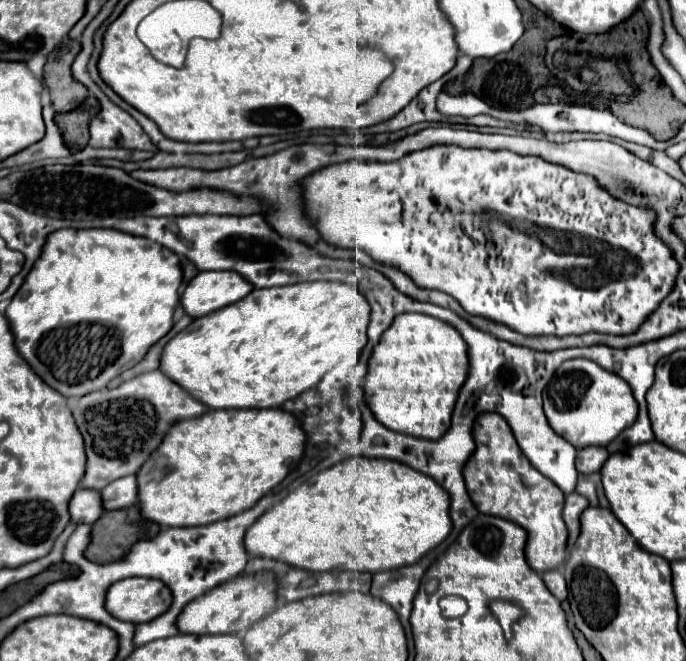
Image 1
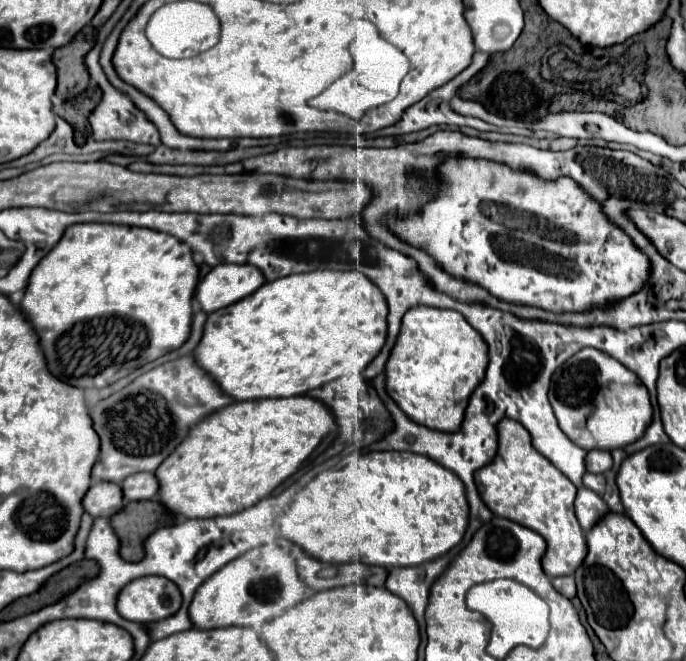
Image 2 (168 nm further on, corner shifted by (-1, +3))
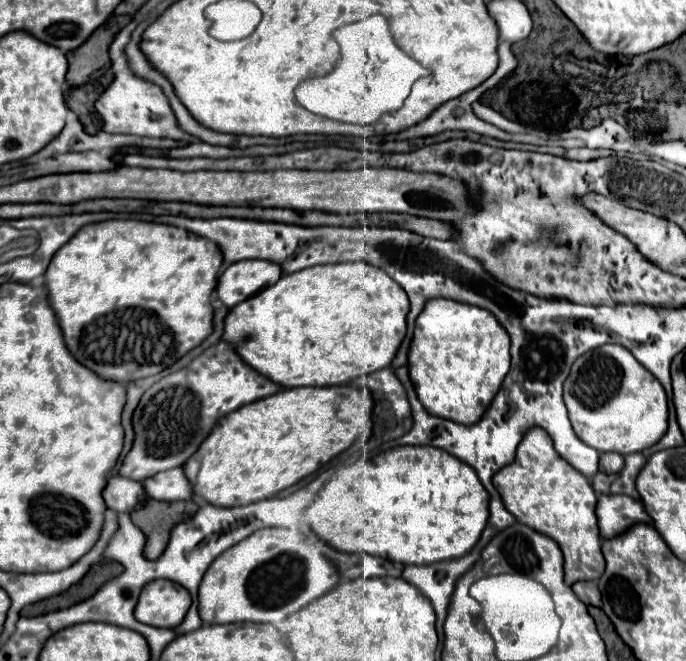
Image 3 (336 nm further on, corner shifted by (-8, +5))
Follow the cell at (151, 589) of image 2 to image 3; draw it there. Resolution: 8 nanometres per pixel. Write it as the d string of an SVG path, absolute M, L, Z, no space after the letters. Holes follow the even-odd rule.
M156 579L148 583L134 609L134 615L140 623L172 629L182 623L190 607L190 593L168 579Z

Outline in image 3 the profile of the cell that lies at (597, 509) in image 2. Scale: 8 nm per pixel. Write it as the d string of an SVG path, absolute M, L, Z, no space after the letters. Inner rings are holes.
M600 495L596 503L596 517L602 539L624 533L624 529L636 523L652 523L642 503L628 495Z

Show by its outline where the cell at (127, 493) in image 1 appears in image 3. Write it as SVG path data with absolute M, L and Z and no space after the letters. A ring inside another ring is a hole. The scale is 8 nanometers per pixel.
M182 467L162 471L158 475L152 475L142 481L144 491L148 497L158 501L180 501L180 499L192 499L192 489L188 479L184 477Z

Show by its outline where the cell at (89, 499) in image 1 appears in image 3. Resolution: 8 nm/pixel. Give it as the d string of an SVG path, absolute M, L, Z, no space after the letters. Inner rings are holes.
M118 475L106 483L102 497L104 497L104 503L108 509L112 509L116 513L122 513L122 511L130 513L144 503L146 493L144 493L140 481L124 479Z

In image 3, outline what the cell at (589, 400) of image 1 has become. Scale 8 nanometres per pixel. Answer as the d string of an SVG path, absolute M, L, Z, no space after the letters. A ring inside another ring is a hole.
M612 343L592 349L574 361L570 375L564 381L564 403L574 433L586 445L594 447L600 453L604 451L616 451L620 455L638 453L646 447L652 447L666 433L668 427L668 399L662 385L650 371L646 371L634 359L634 355L628 349Z

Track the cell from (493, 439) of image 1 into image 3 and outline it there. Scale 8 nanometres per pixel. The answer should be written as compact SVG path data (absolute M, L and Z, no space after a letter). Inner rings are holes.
M532 427L526 431L518 445L516 459L510 465L502 467L492 477L492 483L500 493L504 507L520 523L550 535L550 539L560 545L564 553L564 581L568 585L584 579L594 581L602 575L602 539L594 515L596 493L590 487L588 479L556 453L550 435L544 429Z

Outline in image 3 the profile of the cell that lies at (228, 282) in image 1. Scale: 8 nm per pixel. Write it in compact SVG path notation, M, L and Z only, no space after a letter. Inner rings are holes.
M238 261L232 263L218 279L216 295L226 307L234 307L256 295L264 287L274 285L282 277L280 265L270 261Z

